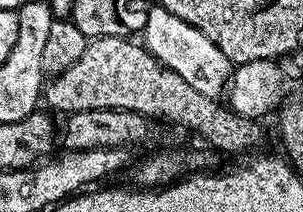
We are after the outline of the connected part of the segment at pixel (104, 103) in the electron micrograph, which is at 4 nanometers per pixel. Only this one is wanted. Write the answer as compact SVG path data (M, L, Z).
M107 37L90 39L83 57L63 73L52 76L43 87L43 103L46 108L54 107L60 113L86 111L87 109L119 109L140 115L148 115L160 121L167 117L173 123L190 127L202 135L208 146L217 151L256 152L265 139L262 124L229 110L220 102L210 101L199 89L194 89L171 69L167 69L145 50L140 42L129 37Z

